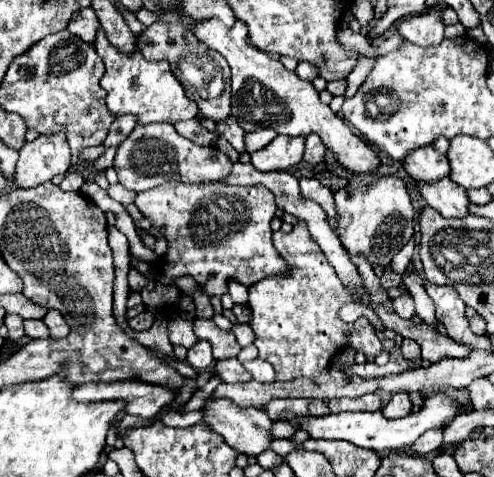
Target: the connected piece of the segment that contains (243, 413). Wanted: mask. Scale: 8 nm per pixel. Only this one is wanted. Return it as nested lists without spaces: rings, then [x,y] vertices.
[[[212,396],[206,400],[204,408],[204,424],[214,430],[218,436],[222,436],[222,440],[232,446],[234,450],[238,450],[240,454],[246,454],[246,456],[258,456],[262,450],[268,450],[270,448],[270,426],[272,426],[272,420],[268,418],[268,414],[260,408],[242,408],[242,406],[236,406],[234,402],[230,400],[214,400]]]

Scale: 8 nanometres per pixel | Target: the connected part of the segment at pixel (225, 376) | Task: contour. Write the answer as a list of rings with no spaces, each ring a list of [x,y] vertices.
[[[232,358],[232,360],[216,360],[216,374],[222,378],[222,382],[248,382],[252,376],[244,370],[244,366]]]

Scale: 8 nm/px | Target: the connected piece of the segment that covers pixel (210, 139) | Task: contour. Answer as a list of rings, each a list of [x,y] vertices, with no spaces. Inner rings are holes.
[[[196,118],[188,120],[188,122],[178,122],[176,130],[184,138],[188,138],[188,140],[200,144],[200,146],[214,146],[218,142],[218,136],[214,136],[214,132],[208,132],[206,128],[202,128]]]

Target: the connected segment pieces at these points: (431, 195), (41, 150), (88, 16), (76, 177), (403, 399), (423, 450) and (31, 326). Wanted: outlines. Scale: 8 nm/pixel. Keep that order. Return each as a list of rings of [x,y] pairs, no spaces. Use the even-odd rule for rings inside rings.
[[[448,176],[438,182],[418,182],[420,196],[428,206],[438,210],[444,218],[462,218],[468,216],[468,196],[466,190],[454,184]]]
[[[66,132],[40,134],[36,140],[20,150],[16,166],[16,186],[34,188],[42,182],[52,180],[56,174],[64,174],[70,168],[70,146]]]
[[[82,8],[80,14],[68,24],[68,30],[78,36],[80,40],[86,40],[88,44],[94,44],[96,32],[100,30],[100,22],[96,18],[96,12],[92,8]]]
[[[72,170],[72,172],[68,172],[68,174],[64,176],[60,188],[62,188],[62,190],[80,190],[82,184],[84,184],[84,176],[82,176],[78,170]]]
[[[400,392],[400,394],[394,394],[388,404],[382,406],[382,414],[384,418],[388,420],[394,420],[394,418],[404,418],[412,412],[412,402],[410,398],[406,396],[406,392]]]
[[[434,428],[434,430],[430,430],[430,432],[424,432],[424,434],[416,440],[412,452],[414,452],[414,454],[420,454],[420,456],[424,456],[424,454],[428,454],[428,452],[434,452],[434,450],[438,450],[438,448],[442,446],[442,440],[444,440],[442,428]]]
[[[26,320],[24,330],[28,338],[48,338],[50,336],[50,330],[42,320]]]

